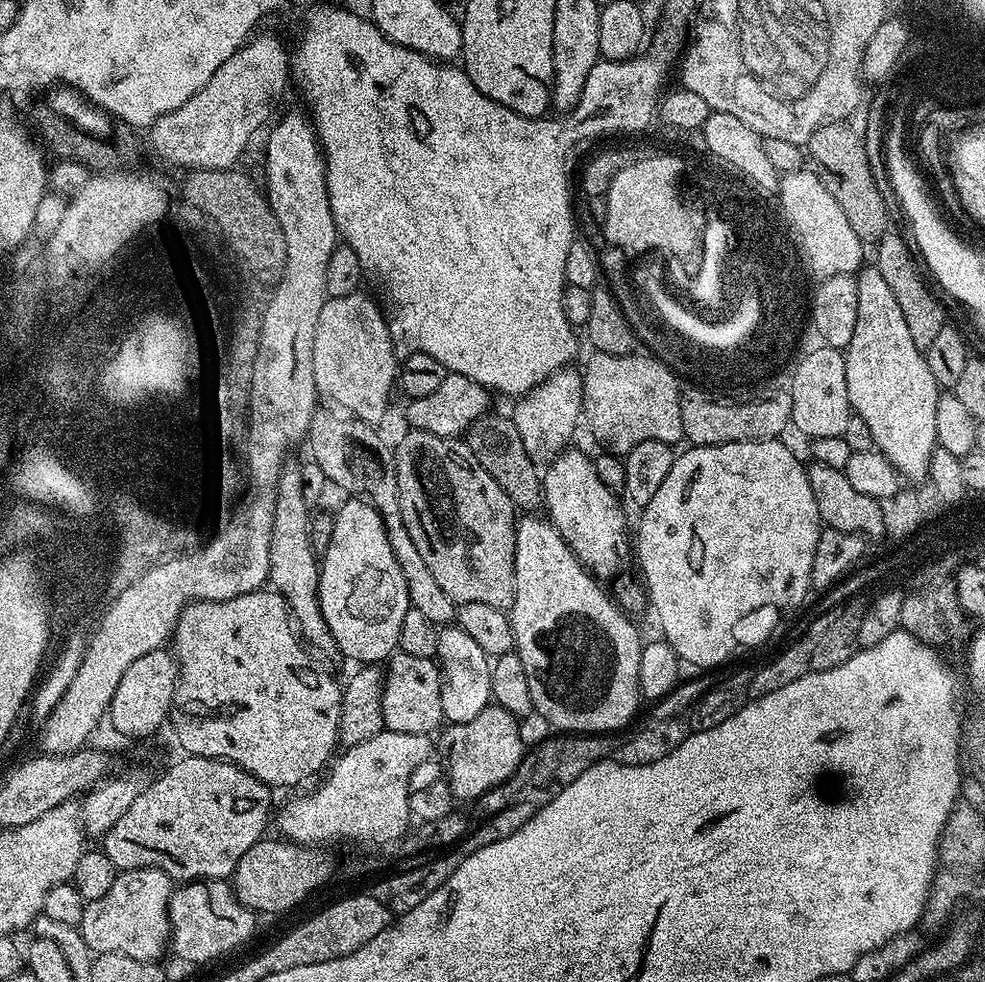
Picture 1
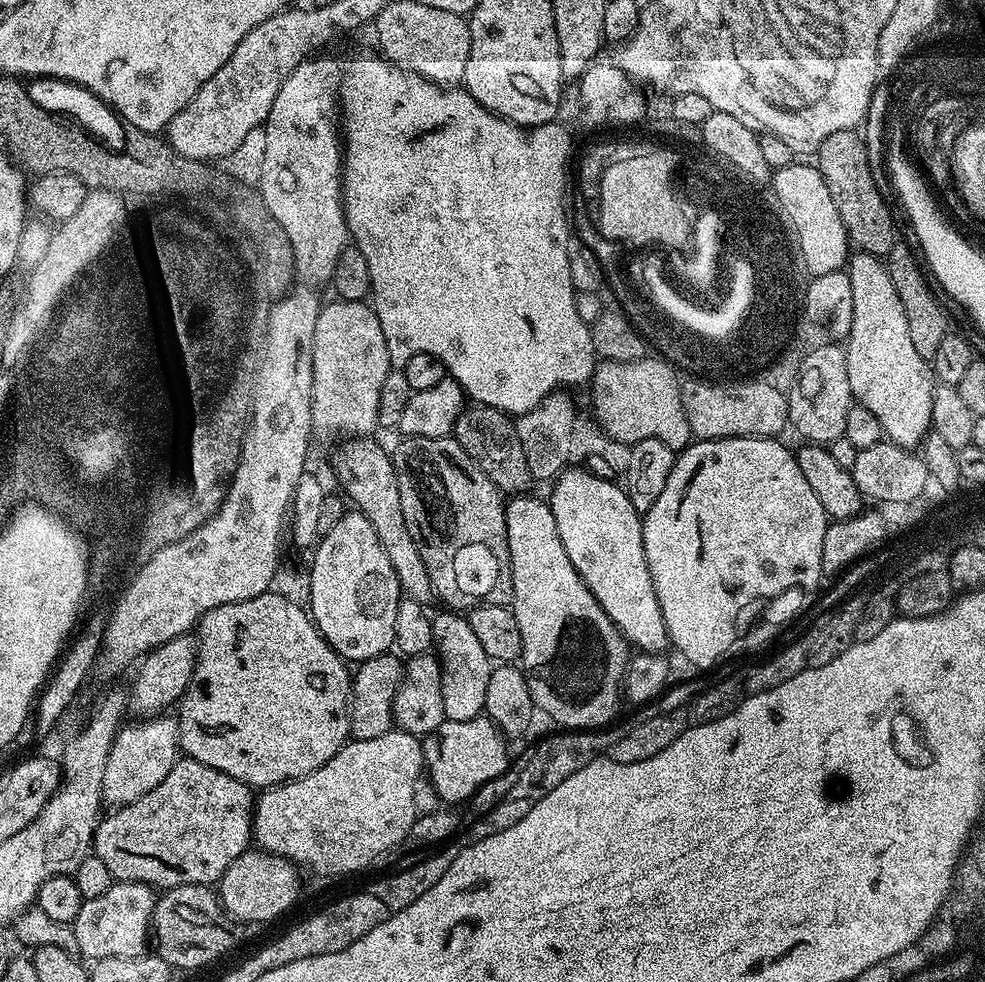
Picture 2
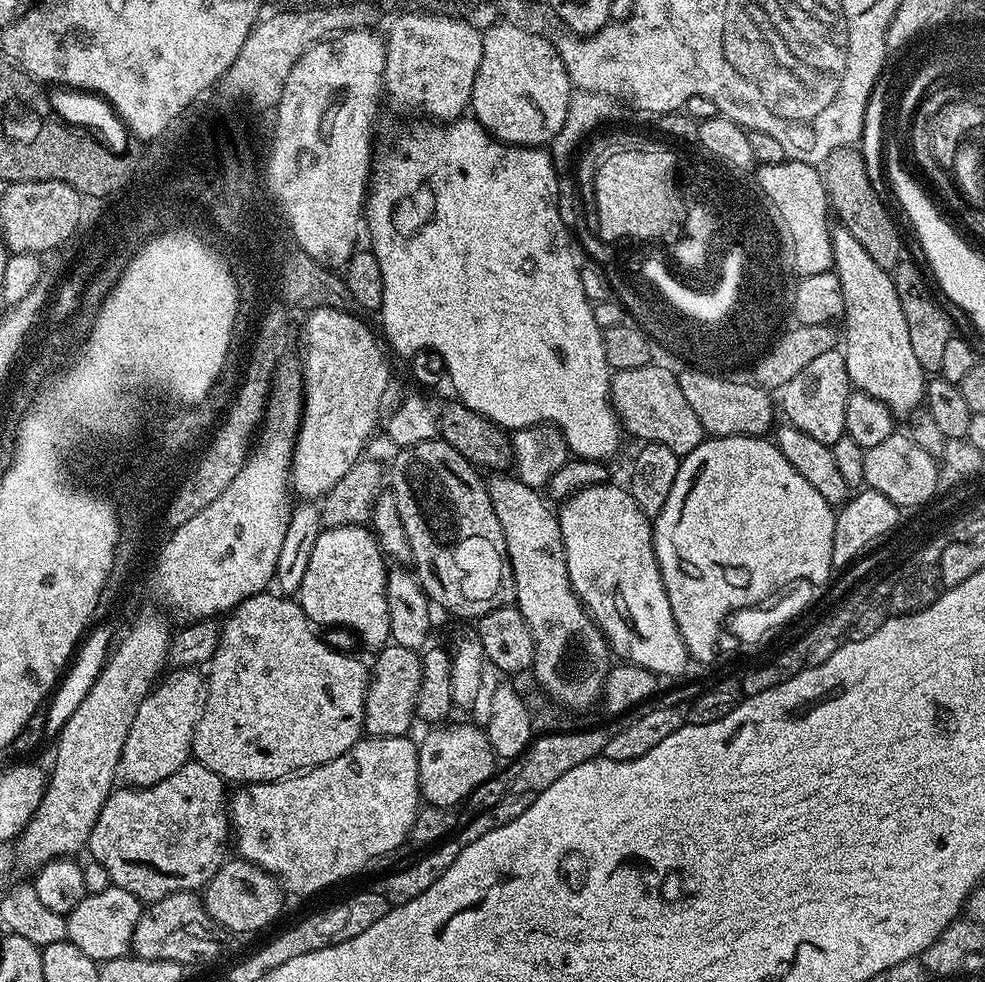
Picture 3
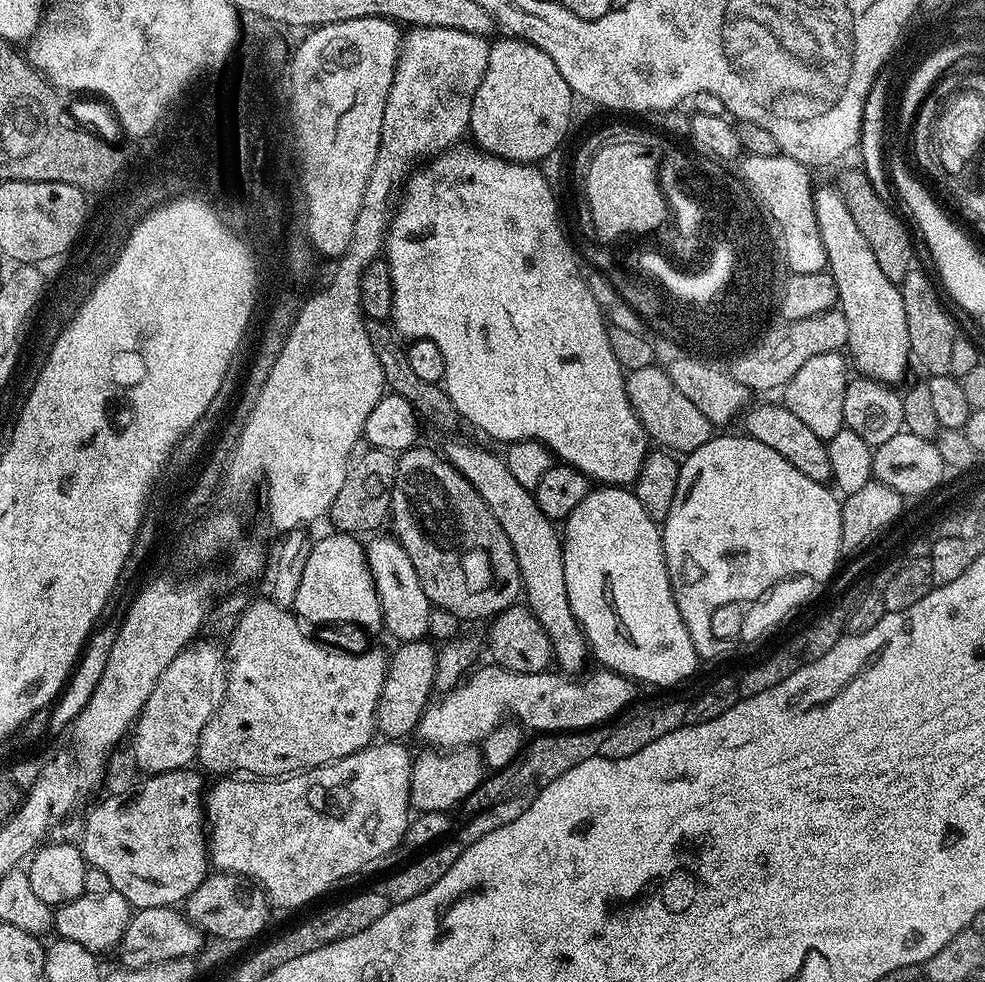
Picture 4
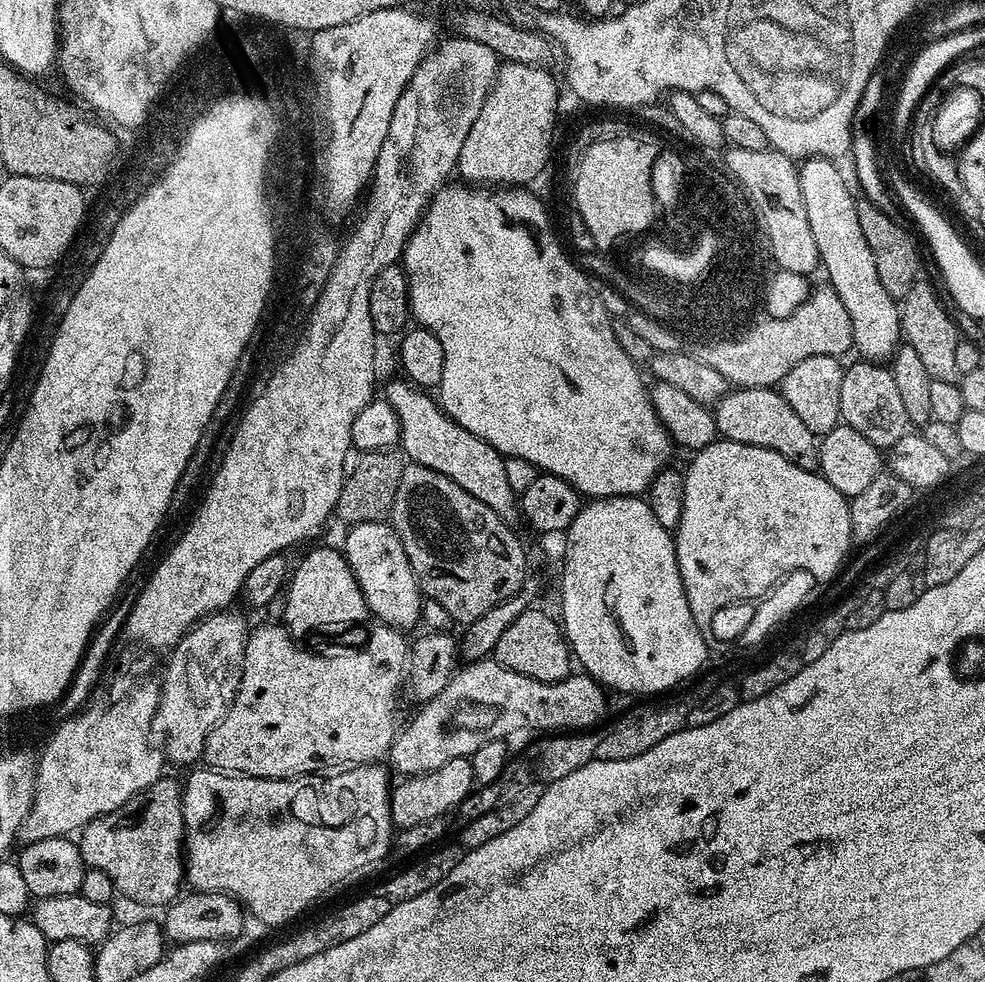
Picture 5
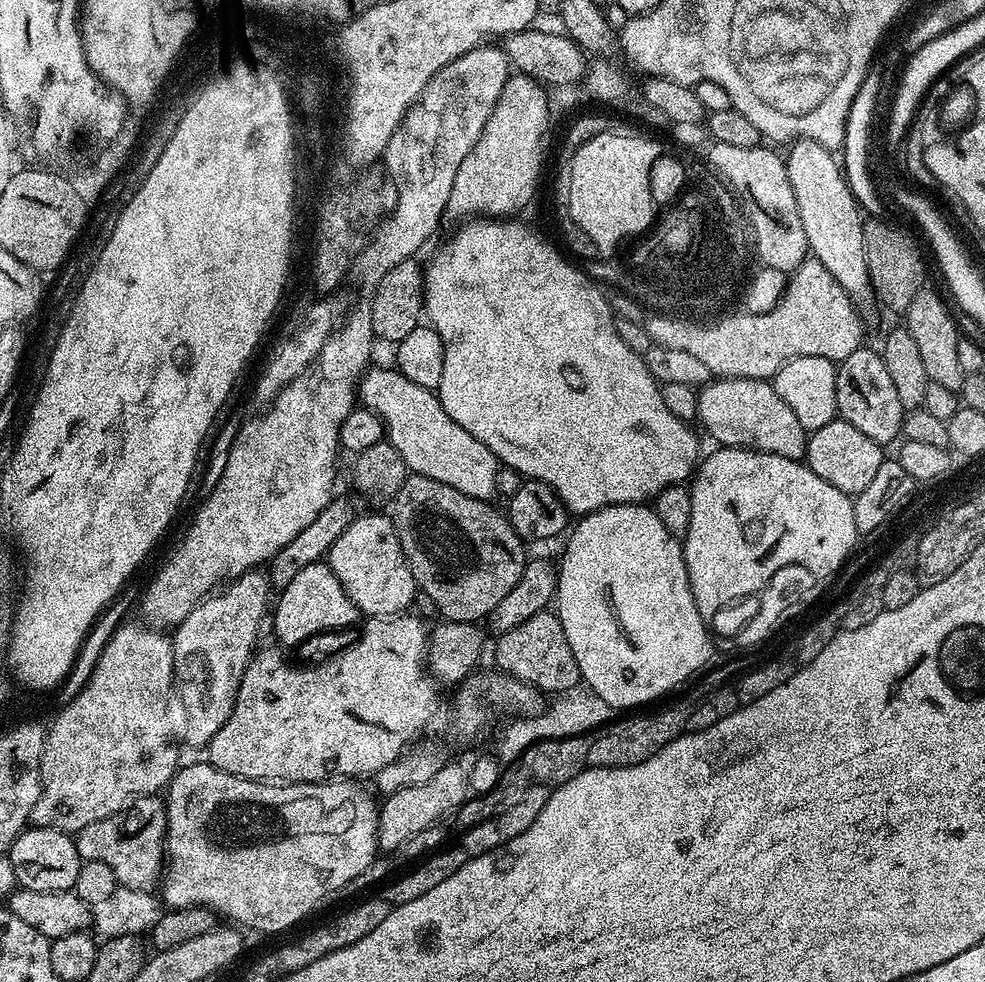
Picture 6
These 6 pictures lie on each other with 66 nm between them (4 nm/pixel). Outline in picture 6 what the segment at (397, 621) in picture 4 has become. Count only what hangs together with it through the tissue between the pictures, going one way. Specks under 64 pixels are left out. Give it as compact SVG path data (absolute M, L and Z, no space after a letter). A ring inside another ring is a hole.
M357 515L350 526L334 542L326 563L365 617L398 616L409 611L412 599L418 596L416 579L400 545L396 525L387 515Z

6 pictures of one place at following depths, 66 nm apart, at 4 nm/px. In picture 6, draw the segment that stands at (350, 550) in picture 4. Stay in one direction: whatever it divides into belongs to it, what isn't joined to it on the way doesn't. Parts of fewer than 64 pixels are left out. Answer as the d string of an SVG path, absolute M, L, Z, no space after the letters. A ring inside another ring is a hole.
M324 562L298 570L298 574L290 578L279 596L280 601L277 604L275 601L274 604L276 617L273 618L272 624L276 627L276 636L281 640L281 645L300 644L315 632L324 632L327 628L344 628L347 624L354 623L356 616L358 617L356 604L346 594L332 569Z

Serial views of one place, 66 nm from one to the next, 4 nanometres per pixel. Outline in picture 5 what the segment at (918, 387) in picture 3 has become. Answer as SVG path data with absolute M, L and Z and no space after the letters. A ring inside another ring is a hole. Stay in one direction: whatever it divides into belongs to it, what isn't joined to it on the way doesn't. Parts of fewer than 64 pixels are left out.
M809 158L799 165L802 202L806 202L806 218L810 218L810 231L814 233L814 243L818 245L822 272L828 275L827 283L836 291L838 298L842 298L846 314L850 314L855 351L860 351L859 355L863 359L884 362L896 351L902 340L900 306L897 297L886 294L886 288L878 279L878 266L874 266L874 254L870 254L870 245L862 235L862 226L858 223L857 197L852 196L843 174L835 168L836 166L833 161L823 158Z

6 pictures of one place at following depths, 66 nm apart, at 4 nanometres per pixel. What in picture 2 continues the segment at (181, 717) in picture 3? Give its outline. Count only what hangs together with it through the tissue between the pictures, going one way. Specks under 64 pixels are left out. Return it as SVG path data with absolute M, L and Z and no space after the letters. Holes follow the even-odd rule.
M168 714L140 718L136 724L125 723L117 732L106 760L106 774L102 776L103 803L108 806L129 804L142 794L150 794L166 774L176 765L180 750L180 730L175 719Z

